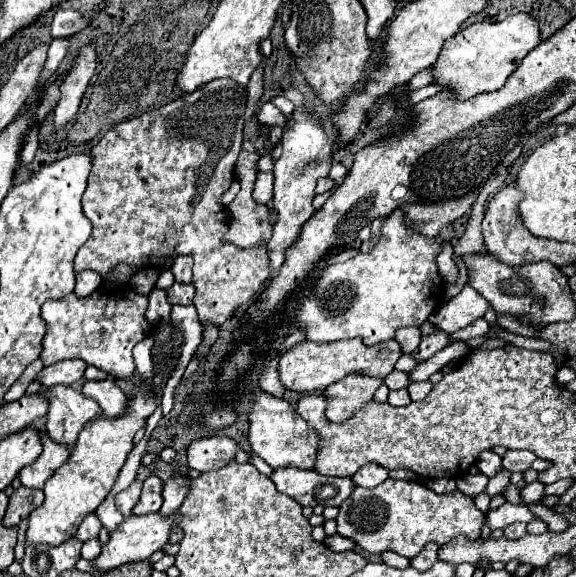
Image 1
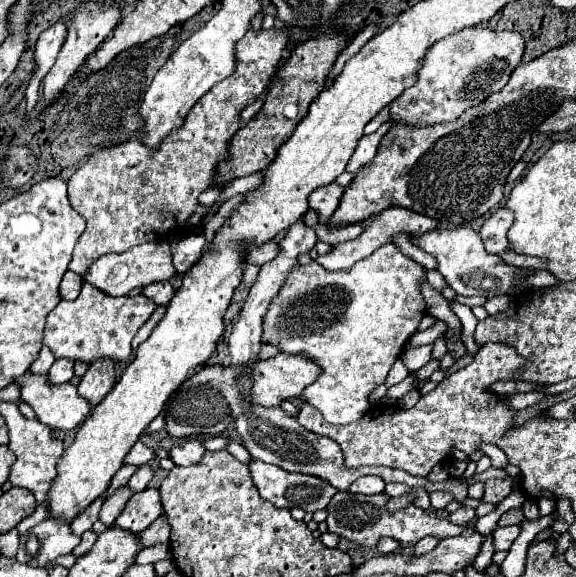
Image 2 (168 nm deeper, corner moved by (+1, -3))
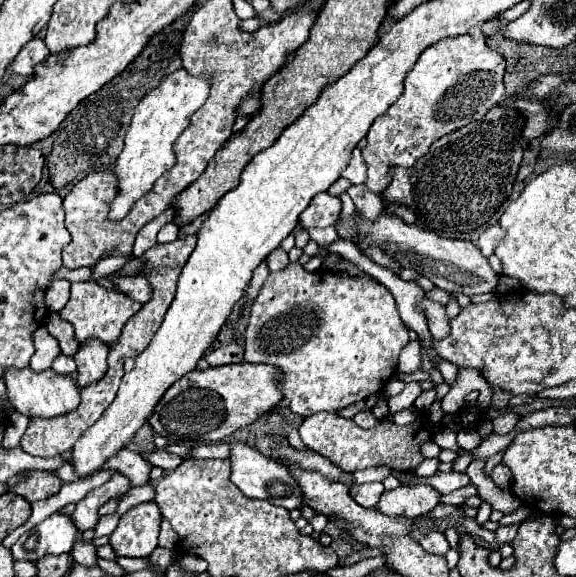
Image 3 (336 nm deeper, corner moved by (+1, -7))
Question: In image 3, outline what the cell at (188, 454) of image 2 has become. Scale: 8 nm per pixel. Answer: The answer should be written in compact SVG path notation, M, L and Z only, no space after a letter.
M153 450L153 452L141 452L145 456L145 460L149 460L153 466L159 466L163 470L175 470L183 458L177 456L177 454L169 454L169 452L163 452L163 450Z

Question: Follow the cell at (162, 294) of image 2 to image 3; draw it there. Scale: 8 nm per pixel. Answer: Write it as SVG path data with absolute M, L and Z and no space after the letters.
M133 276L133 278L115 278L113 284L123 292L127 294L131 300L139 302L139 304L145 304L149 302L151 298L151 284L145 276Z

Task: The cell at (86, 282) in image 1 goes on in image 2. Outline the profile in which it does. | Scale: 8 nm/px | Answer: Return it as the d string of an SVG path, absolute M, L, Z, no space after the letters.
M69 270L69 272L63 276L63 280L61 280L61 288L59 288L61 298L63 298L63 300L73 300L73 298L77 298L77 296L79 296L79 290L81 290L81 284L83 284L81 276L77 276L77 274L73 274L73 272Z

